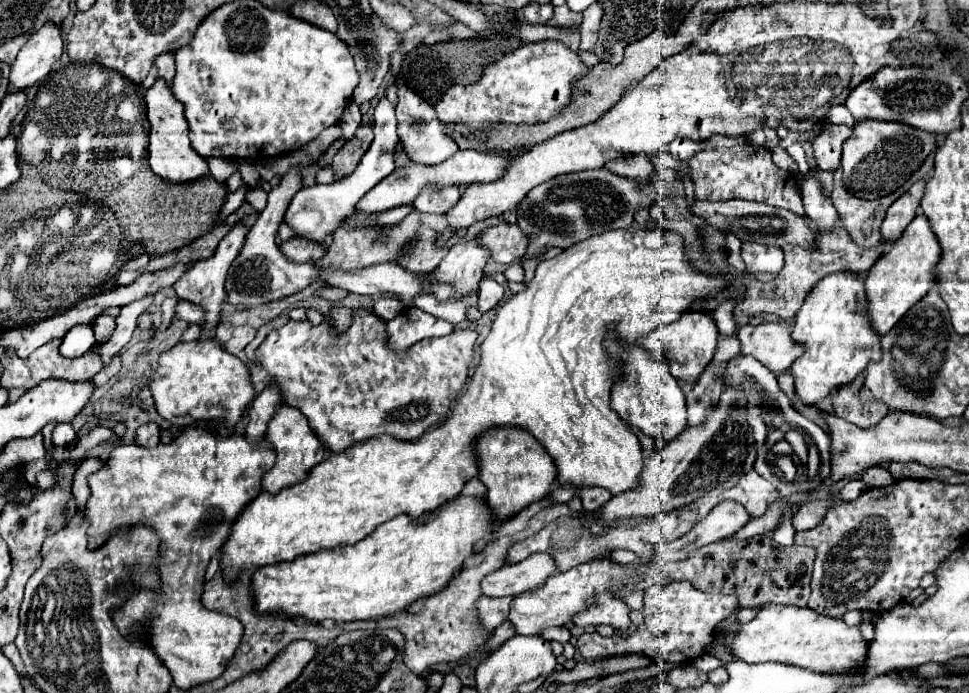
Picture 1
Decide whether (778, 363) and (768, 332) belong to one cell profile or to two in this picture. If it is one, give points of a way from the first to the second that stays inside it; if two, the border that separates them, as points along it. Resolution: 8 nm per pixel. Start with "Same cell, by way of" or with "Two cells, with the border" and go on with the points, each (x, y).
Same cell, by way of (778, 344)

